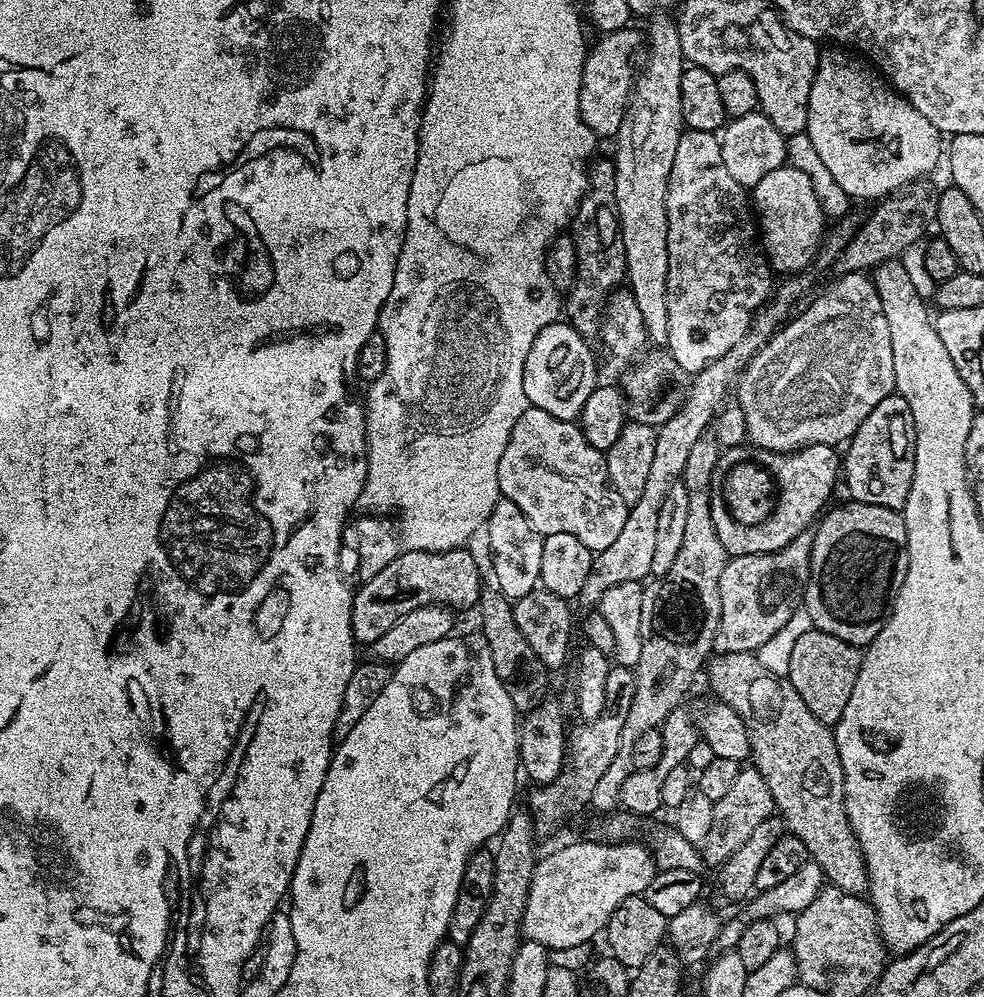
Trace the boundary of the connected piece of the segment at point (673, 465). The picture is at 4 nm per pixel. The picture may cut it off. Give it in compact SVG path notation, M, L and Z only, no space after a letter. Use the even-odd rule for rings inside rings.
M796 274L785 280L788 281L781 288L779 285L768 303L756 313L742 342L734 342L734 346L730 350L726 350L726 354L722 354L722 358L710 362L710 366L695 373L691 377L692 385L689 386L688 393L685 394L684 401L680 404L680 409L664 425L656 428L654 462L650 466L650 478L646 482L646 490L642 490L642 498L638 498L638 502L629 507L626 526L622 526L622 531L618 533L618 539L612 545L606 546L606 550L595 553L592 557L590 574L586 574L586 582L582 585L578 597L579 603L584 603L586 609L595 609L599 605L602 594L606 594L606 590L610 590L610 586L618 586L618 582L634 582L635 580L644 582L649 579L654 560L654 545L658 534L658 510L672 485L683 477L686 457L690 454L694 442L698 442L709 431L710 425L715 421L718 409L724 402L722 401L724 394L727 390L729 393L730 387L744 371L745 365L752 360L752 355L762 347L765 341L776 334L778 327L793 311L792 303L803 294L804 287L808 284L804 274Z

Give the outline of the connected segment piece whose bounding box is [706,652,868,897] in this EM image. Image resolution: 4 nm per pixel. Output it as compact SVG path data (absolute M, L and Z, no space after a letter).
M722 652L713 655L706 664L706 676L708 672L708 684L712 687L712 692L717 701L726 706L730 706L730 710L734 710L734 714L738 714L742 718L744 725L748 727L748 751L750 753L750 764L758 770L758 774L762 776L766 782L766 786L770 790L770 794L776 803L775 811L781 820L784 821L784 827L793 836L797 836L802 842L802 846L806 846L810 860L821 867L823 879L827 881L833 888L840 888L846 894L851 896L863 897L868 890L868 872L864 869L864 855L860 849L860 844L856 841L854 830L850 826L850 822L846 818L846 806L844 805L844 775L842 774L842 762L838 758L838 746L836 745L836 733L831 727L822 722L818 722L818 718L814 718L814 714L810 714L810 709L806 707L806 702L802 702L802 698L798 698L798 690L794 690L794 686L786 678L781 678L770 674L770 670L766 670L766 666L762 666L762 662L758 662L758 658L750 652Z

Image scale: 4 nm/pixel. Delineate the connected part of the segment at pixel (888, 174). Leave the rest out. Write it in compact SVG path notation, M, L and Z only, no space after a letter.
M824 50L820 53L814 82L810 86L806 131L810 142L814 142L814 150L818 150L818 158L822 158L826 170L830 170L830 178L834 178L834 182L846 190L849 198L856 199L857 196L860 200L879 202L935 170L936 163L942 160L942 134L934 122L914 110L911 102L885 83L859 55L848 50L836 51L840 52Z

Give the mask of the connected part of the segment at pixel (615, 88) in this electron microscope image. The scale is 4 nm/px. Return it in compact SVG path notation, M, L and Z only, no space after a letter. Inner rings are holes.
M629 26L613 32L603 33L600 41L588 49L588 56L582 66L582 90L578 90L578 110L582 122L598 138L615 138L622 126L622 118L628 109L628 99L632 97L634 68L632 72L632 55L641 51L642 36Z

